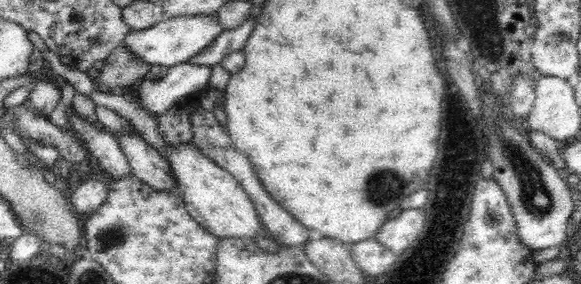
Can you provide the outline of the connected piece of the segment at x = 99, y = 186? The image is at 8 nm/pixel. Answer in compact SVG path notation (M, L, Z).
M108 177L105 179L84 178L71 194L72 211L77 216L86 217L99 208L107 198L109 180Z

